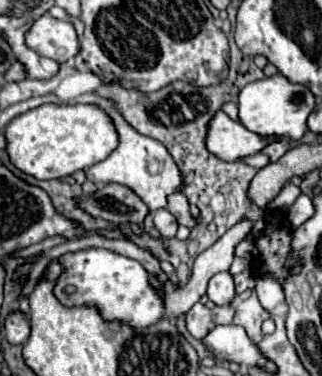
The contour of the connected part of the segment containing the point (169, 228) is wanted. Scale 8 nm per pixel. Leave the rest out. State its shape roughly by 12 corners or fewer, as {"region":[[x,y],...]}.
{"region":[[167,209],[155,211],[157,231],[167,239],[175,237],[177,223]]}

